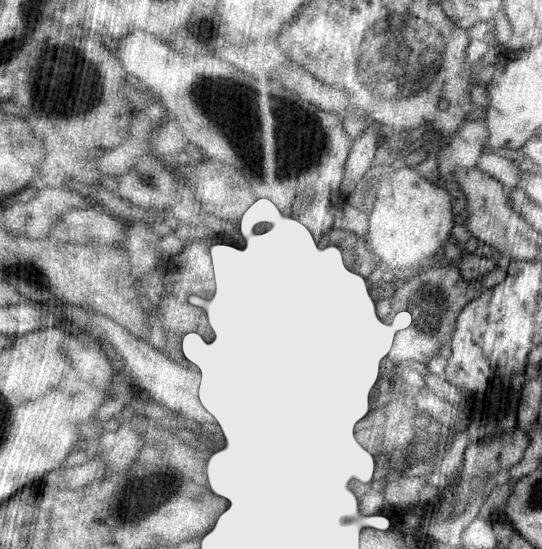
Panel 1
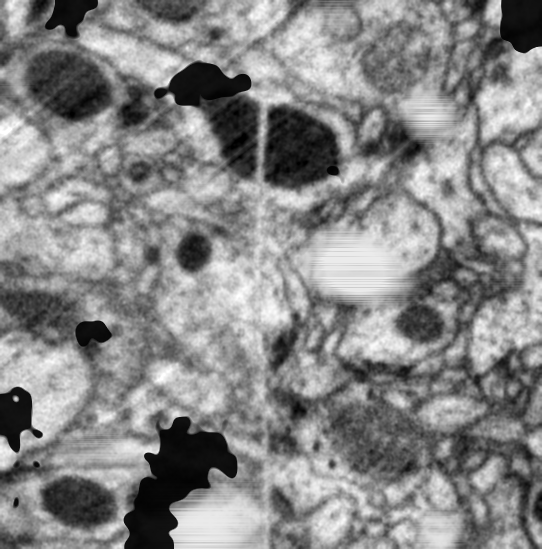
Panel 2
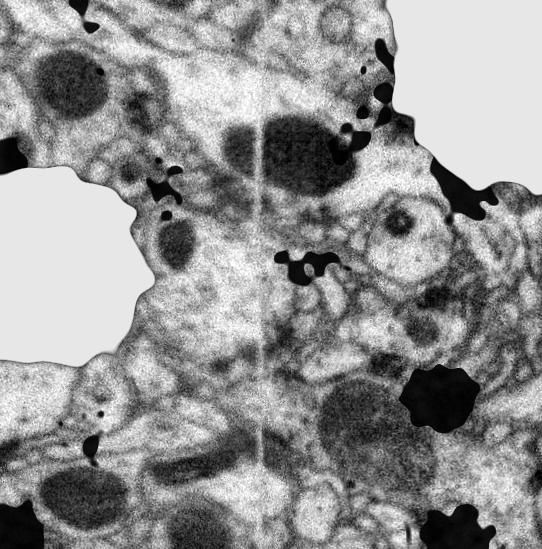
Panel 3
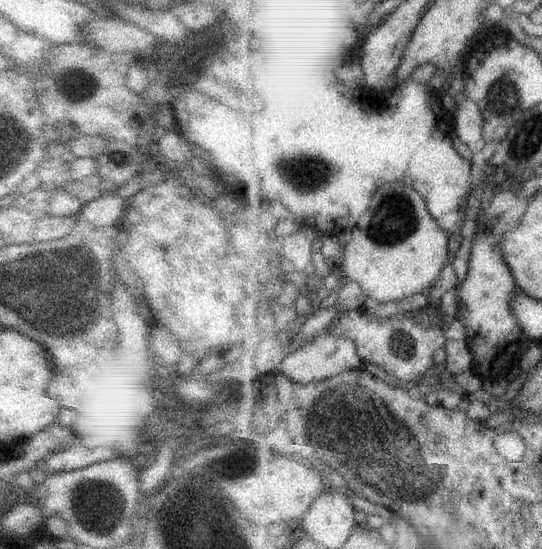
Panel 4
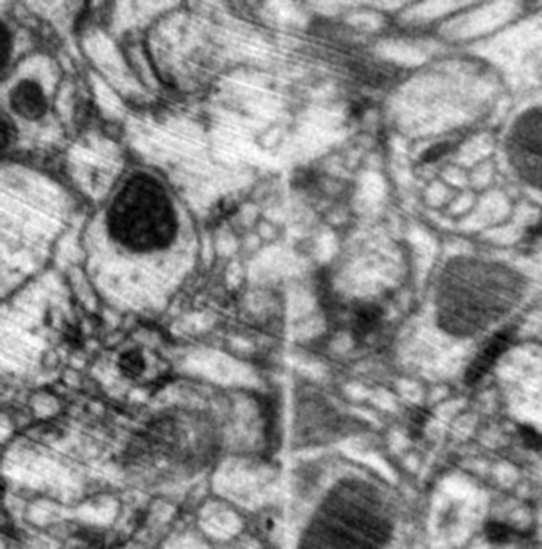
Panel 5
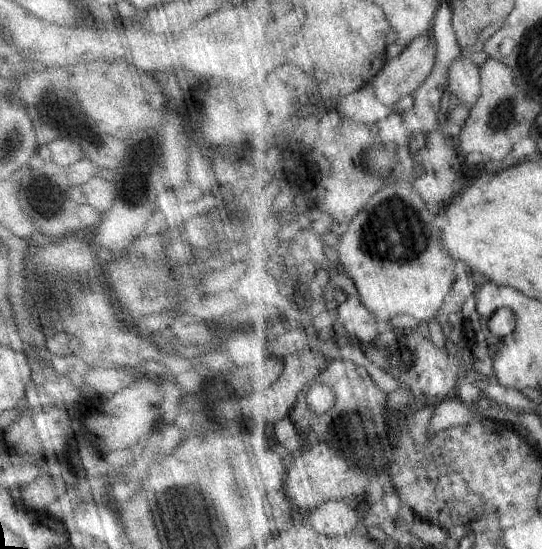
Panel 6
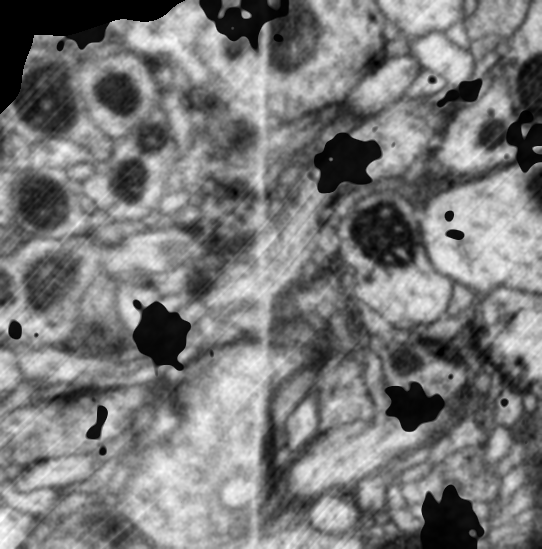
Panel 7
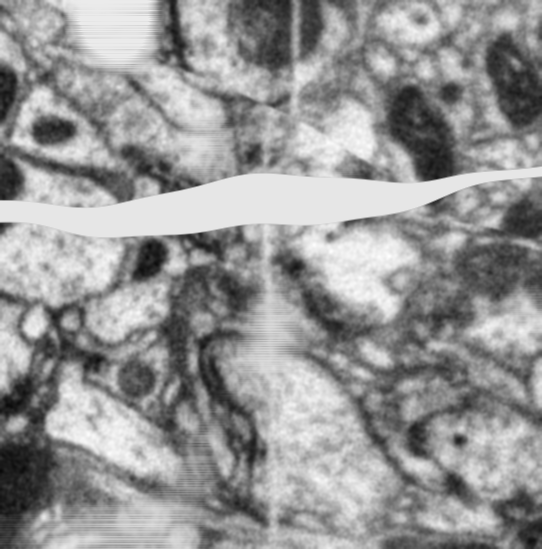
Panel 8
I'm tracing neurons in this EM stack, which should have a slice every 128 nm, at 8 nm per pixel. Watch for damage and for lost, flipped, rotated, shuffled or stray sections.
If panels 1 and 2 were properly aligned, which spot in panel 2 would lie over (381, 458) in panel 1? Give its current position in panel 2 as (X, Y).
(383, 467)

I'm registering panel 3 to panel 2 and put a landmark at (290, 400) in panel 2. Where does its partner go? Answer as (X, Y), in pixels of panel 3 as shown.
(291, 387)

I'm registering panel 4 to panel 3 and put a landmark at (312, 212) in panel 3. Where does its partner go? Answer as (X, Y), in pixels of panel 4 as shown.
(303, 214)

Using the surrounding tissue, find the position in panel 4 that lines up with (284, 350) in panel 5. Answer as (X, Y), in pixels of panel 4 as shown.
(252, 348)

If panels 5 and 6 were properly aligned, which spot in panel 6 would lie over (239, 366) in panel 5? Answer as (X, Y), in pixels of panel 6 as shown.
(302, 359)

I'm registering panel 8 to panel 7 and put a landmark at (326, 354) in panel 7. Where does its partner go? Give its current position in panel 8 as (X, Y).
(215, 360)

